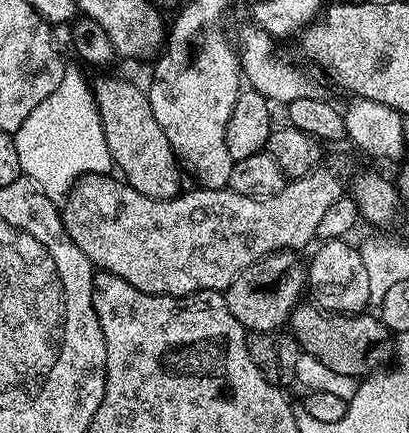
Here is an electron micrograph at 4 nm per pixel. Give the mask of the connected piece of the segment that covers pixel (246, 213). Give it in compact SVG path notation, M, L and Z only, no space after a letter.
M319 164L315 166L312 172L308 172L308 176L289 179L285 188L280 193L264 198L240 196L235 190L229 188L225 190L193 188L194 190L188 191L187 194L186 191L179 193L176 198L149 198L140 192L130 189L125 181L119 180L117 177L87 174L86 177L79 178L70 187L69 194L66 195L61 203L62 226L66 229L68 237L76 244L76 248L80 248L80 252L84 252L84 256L88 256L91 266L99 271L120 276L120 280L128 280L128 284L132 284L132 288L136 288L140 292L145 294L163 294L169 298L185 298L188 294L198 294L202 290L225 292L232 284L232 280L236 280L236 276L240 276L240 272L244 272L244 268L256 264L261 258L267 258L269 254L277 254L279 250L298 252L301 251L301 246L308 245L312 240L315 241L321 217L328 212L328 208L332 208L332 204L336 204L336 200L340 200L344 196L341 172L334 166L326 165Z

